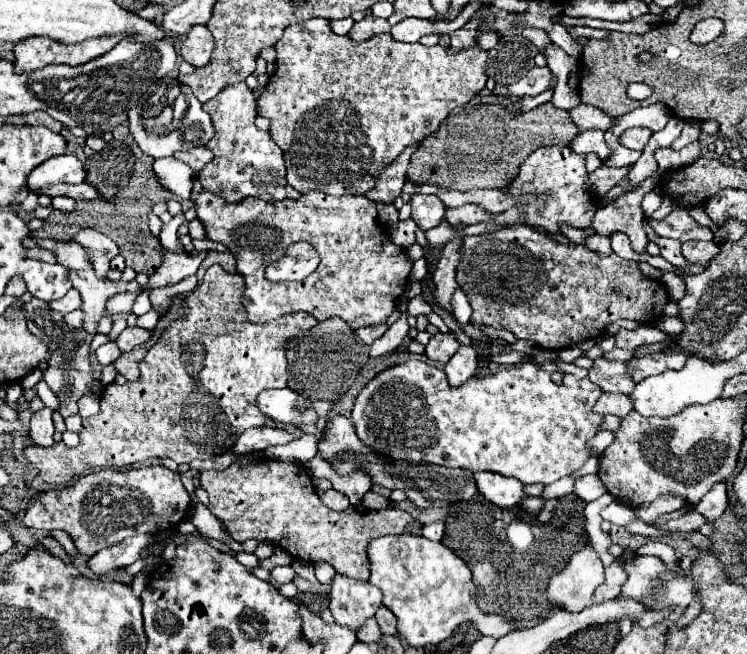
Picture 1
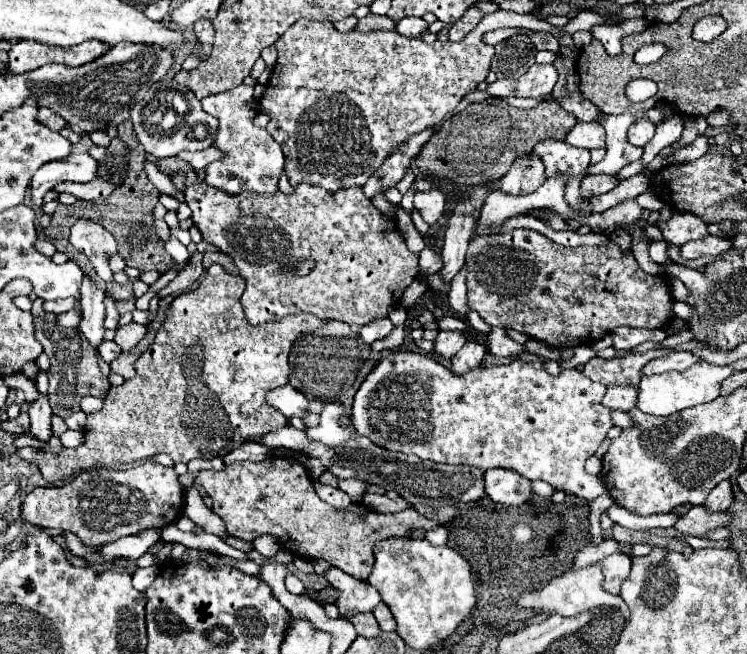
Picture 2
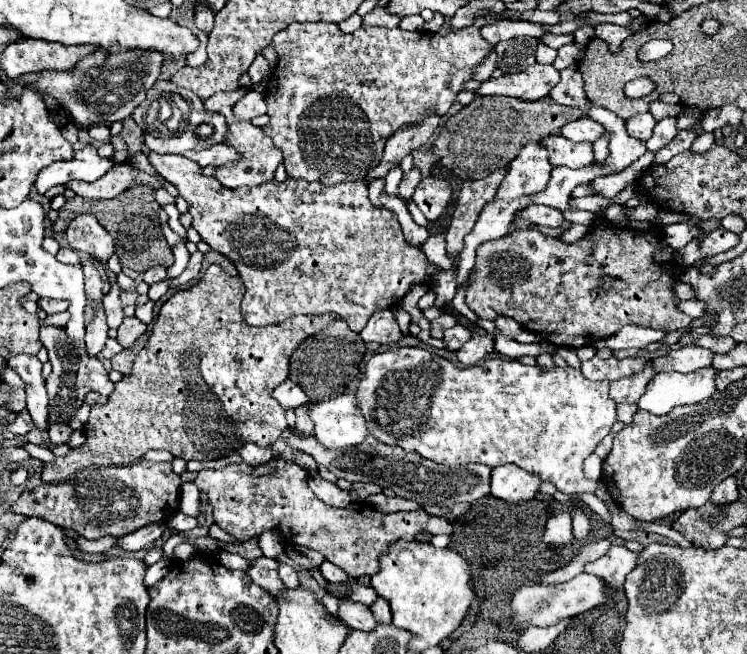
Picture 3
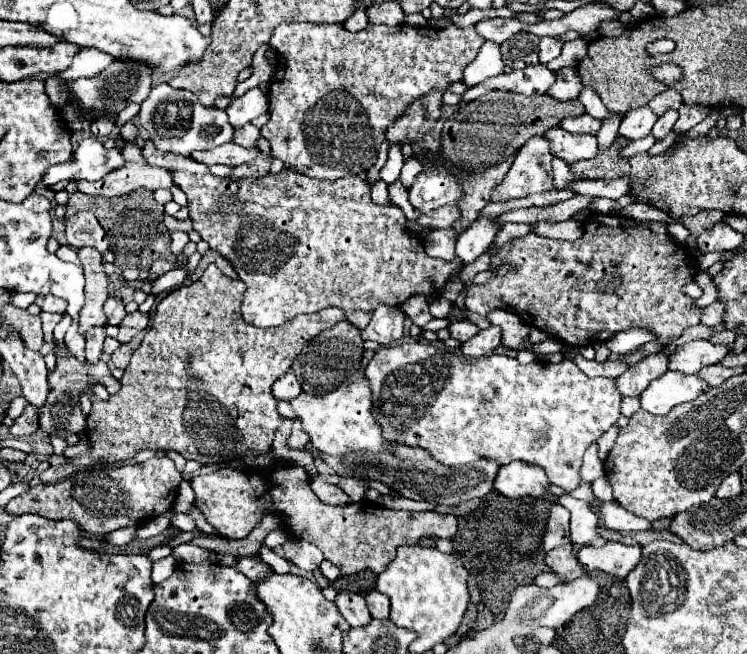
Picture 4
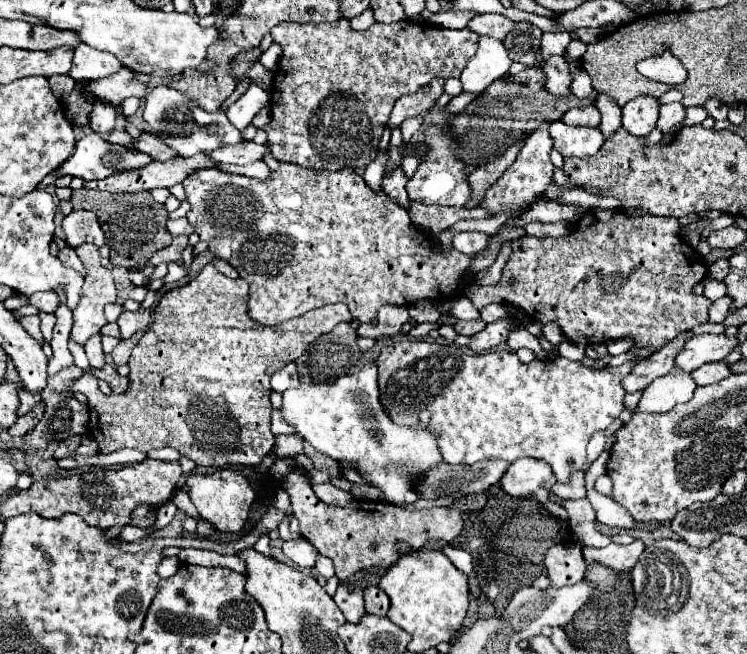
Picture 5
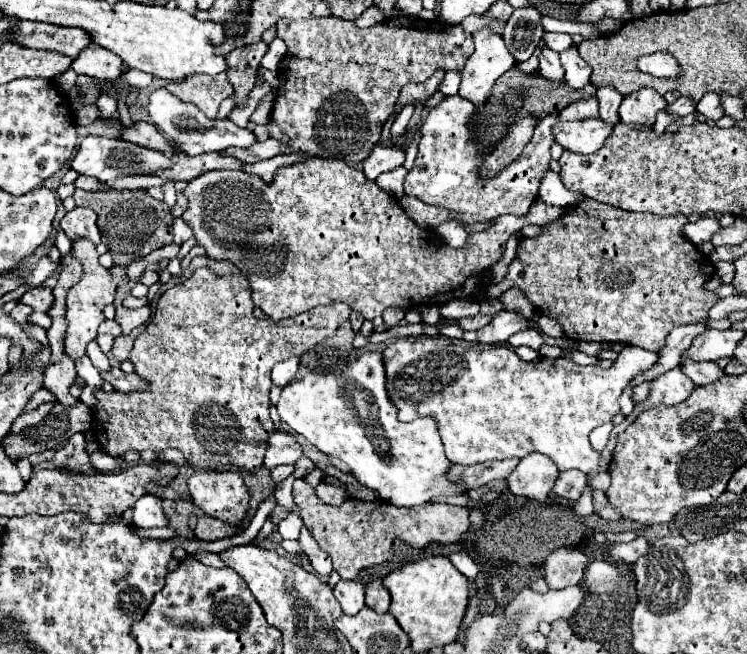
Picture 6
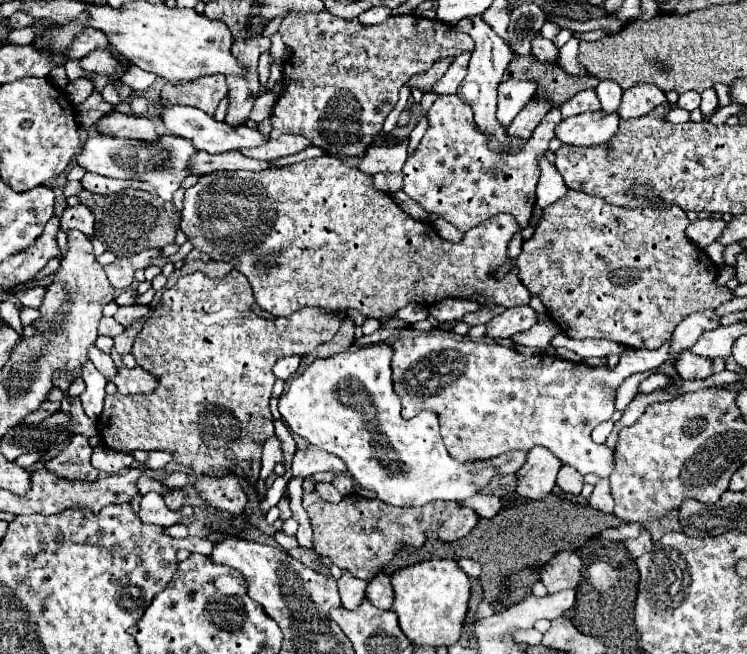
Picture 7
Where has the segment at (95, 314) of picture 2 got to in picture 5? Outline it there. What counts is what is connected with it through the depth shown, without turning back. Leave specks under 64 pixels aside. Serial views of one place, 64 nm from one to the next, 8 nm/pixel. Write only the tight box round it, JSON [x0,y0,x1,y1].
[84,334,106,368]

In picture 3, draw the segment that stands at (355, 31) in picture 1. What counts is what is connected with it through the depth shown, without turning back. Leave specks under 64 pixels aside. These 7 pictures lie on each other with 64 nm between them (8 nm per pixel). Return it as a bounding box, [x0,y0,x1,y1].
[364,8,400,28]

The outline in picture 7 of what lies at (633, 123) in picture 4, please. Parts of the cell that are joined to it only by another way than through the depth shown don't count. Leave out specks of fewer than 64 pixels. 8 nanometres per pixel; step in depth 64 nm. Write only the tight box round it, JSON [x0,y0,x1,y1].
[618,84,666,120]

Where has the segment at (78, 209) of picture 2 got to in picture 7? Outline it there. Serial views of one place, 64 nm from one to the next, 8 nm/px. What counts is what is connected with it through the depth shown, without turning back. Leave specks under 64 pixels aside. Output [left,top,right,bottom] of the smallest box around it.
[78,190,180,258]

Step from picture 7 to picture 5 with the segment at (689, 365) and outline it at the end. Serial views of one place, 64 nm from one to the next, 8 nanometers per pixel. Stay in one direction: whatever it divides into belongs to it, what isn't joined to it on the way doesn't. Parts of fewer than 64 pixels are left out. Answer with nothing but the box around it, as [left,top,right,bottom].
[690,362,730,386]

